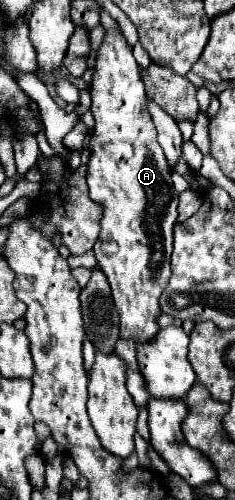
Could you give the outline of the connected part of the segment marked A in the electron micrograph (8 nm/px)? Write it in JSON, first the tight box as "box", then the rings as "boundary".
{"box":[87,30,177,342],"boundary":[[[107,30],[103,42],[97,50],[95,66],[91,80],[91,114],[95,118],[93,134],[87,142],[91,158],[87,162],[87,186],[89,198],[97,204],[103,204],[101,216],[101,234],[95,242],[97,268],[105,272],[115,310],[121,318],[121,338],[131,338],[135,342],[149,342],[159,326],[155,318],[161,314],[159,296],[171,278],[171,250],[173,250],[173,226],[177,222],[177,198],[173,190],[171,172],[165,162],[165,154],[157,142],[157,130],[153,126],[151,114],[147,110],[145,84],[141,82],[141,68],[133,58],[133,48],[127,44],[125,36],[119,30]]]}

